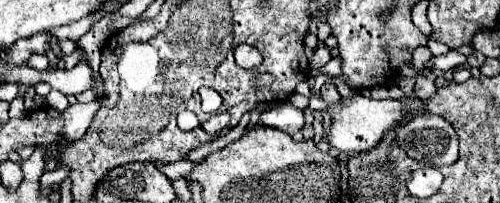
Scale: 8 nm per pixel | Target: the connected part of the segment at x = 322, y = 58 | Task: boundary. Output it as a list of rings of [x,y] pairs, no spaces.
[[[325,44],[317,46],[317,50],[315,50],[313,58],[311,58],[311,70],[321,68],[321,66],[323,66],[323,64],[327,64],[329,60],[331,60],[331,50],[329,50]]]

